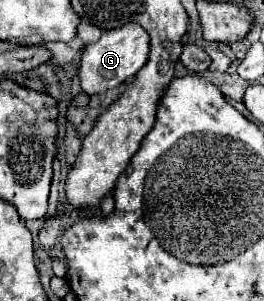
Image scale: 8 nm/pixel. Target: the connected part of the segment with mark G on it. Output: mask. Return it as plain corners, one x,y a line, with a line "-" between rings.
127,23
119,29
105,31
99,41
89,43
83,51
81,67
79,67
79,79
85,93
105,93
107,89
113,89
127,79
135,77
135,73
147,63
149,55
149,35
141,25

